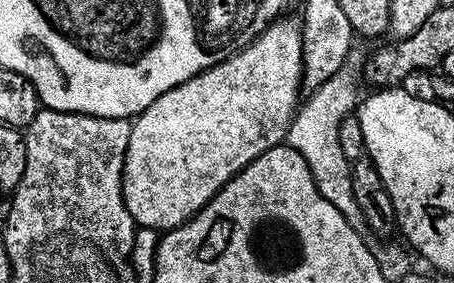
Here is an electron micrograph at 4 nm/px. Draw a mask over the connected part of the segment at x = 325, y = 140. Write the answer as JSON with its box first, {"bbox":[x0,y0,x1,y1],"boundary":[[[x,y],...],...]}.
{"bbox":[286,46,367,198],"boundary":[[[354,46],[341,72],[323,81],[315,88],[314,96],[304,101],[296,122],[286,136],[286,145],[307,159],[319,192],[330,198],[353,196],[354,165],[366,155],[359,115],[363,96],[357,93],[357,87],[363,84],[366,61],[367,53],[360,46]]]}

